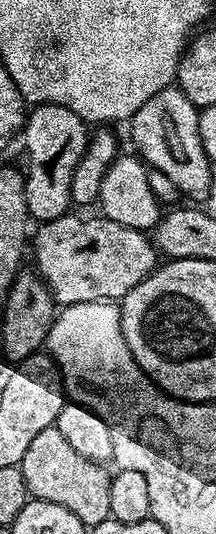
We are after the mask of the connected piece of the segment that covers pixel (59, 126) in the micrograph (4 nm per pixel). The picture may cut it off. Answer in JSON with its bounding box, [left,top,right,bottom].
[23,103,90,223]

